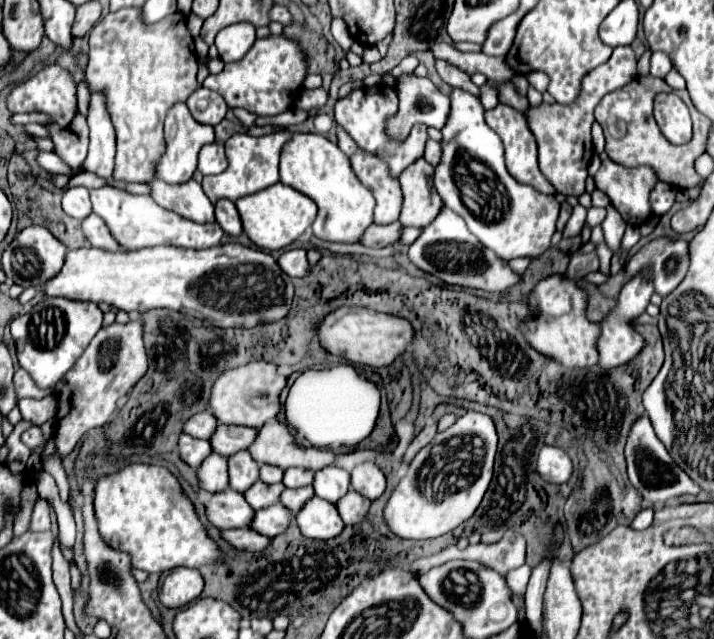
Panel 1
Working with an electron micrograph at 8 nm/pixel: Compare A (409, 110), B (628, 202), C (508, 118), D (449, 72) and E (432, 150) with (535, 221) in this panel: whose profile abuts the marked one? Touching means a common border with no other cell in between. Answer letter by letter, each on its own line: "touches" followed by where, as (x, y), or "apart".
A: touches (448, 114)
B: apart
C: touches (505, 163)
D: touches (466, 91)
E: touches (441, 154)

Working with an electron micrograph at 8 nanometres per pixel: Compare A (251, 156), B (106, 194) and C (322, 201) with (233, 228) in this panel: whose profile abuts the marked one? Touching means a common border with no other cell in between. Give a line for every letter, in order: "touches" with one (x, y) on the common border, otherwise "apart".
A: touches (223, 197)
B: touches (220, 226)
C: apart

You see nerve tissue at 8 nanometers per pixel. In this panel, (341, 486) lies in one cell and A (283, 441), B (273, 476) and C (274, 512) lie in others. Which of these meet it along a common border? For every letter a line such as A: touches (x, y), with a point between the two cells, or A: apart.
A: touches (323, 467)
B: apart
C: apart

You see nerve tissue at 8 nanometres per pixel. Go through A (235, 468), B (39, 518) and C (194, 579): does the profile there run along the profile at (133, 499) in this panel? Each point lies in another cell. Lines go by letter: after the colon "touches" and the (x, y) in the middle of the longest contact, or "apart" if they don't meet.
A: apart
B: apart
C: touches (181, 566)

